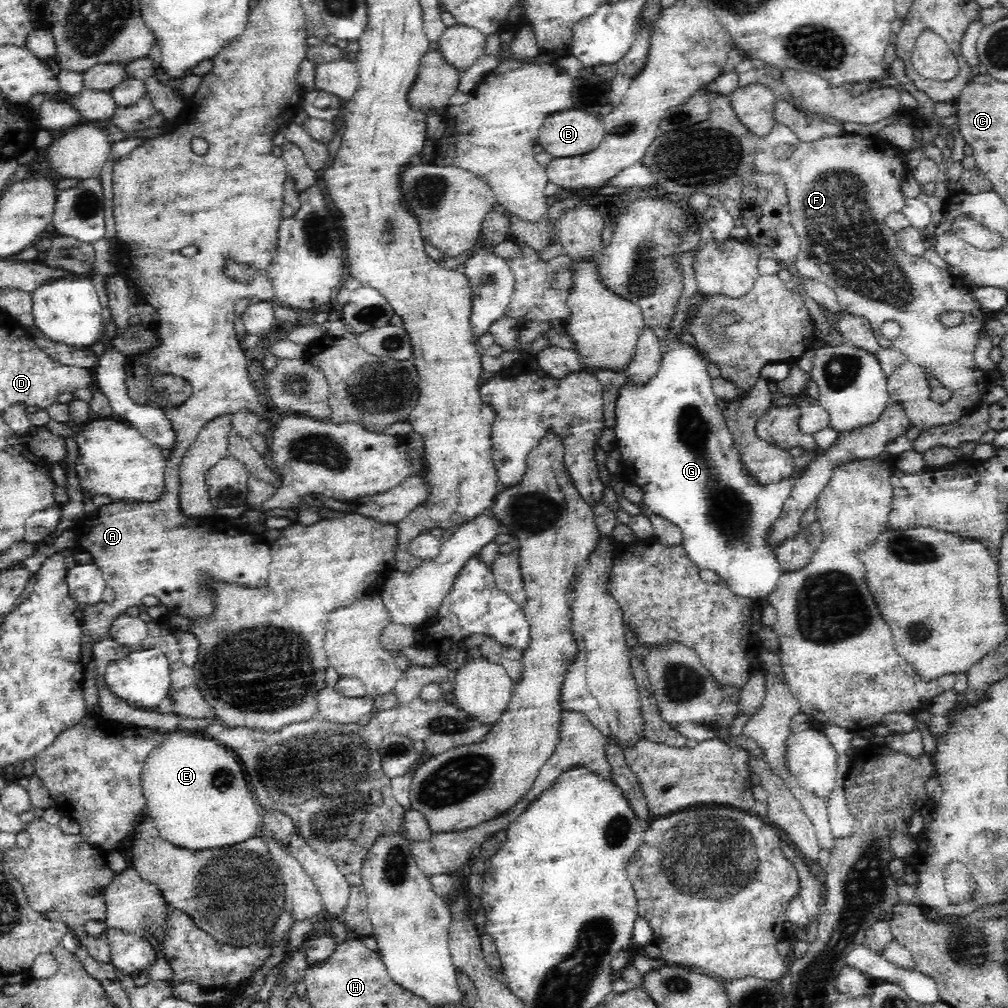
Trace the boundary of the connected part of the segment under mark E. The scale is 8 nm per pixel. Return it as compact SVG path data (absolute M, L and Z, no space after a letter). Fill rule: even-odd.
M176 729L161 736L162 742L152 747L141 770L144 812L153 818L160 836L175 845L200 850L238 844L259 835L262 825L260 804L250 788L247 771L238 754L199 730L184 732Z

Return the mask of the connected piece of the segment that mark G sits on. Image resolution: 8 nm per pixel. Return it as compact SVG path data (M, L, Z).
M675 339L670 345L669 354L662 358L658 372L654 375L654 378L651 378L648 386L644 386L644 388L634 388L631 384L627 384L627 382L622 386L615 406L615 446L620 450L623 460L630 462L630 464L634 466L634 472L636 474L635 484L639 485L642 489L642 502L644 506L682 527L682 531L684 531L683 546L686 547L690 559L694 560L701 570L704 570L704 568L714 570L725 581L725 585L738 594L739 597L750 598L759 603L776 589L779 579L783 574L780 570L780 565L778 565L778 561L776 561L774 557L773 548L766 547L763 534L765 530L771 526L778 514L780 514L784 501L792 492L800 476L802 476L802 472L804 472L810 462L814 460L815 451L807 448L800 450L800 452L794 456L794 466L792 466L790 472L782 475L778 482L766 485L758 484L744 468L740 453L736 448L732 436L732 431L730 431L728 423L723 417L722 409L716 405L716 394L712 392L711 378L708 376L706 369L708 364L702 360L702 357L696 353L696 350L694 350L690 344L680 343L678 339Z

